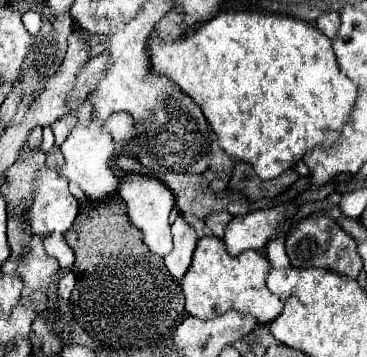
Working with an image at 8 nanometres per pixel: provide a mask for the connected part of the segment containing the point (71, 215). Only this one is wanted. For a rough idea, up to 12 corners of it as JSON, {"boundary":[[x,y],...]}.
{"boundary":[[59,169],[38,174],[31,231],[65,233],[80,211]]}

